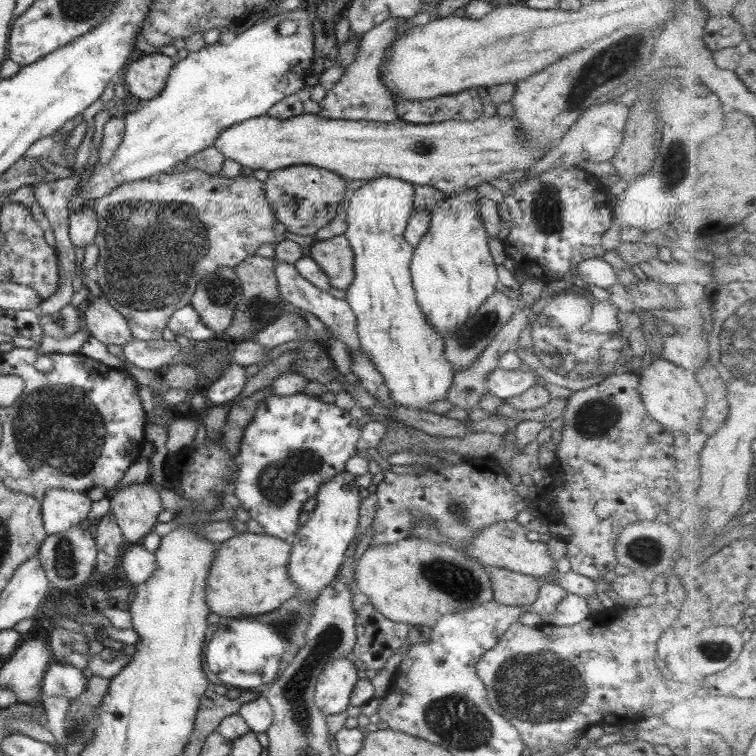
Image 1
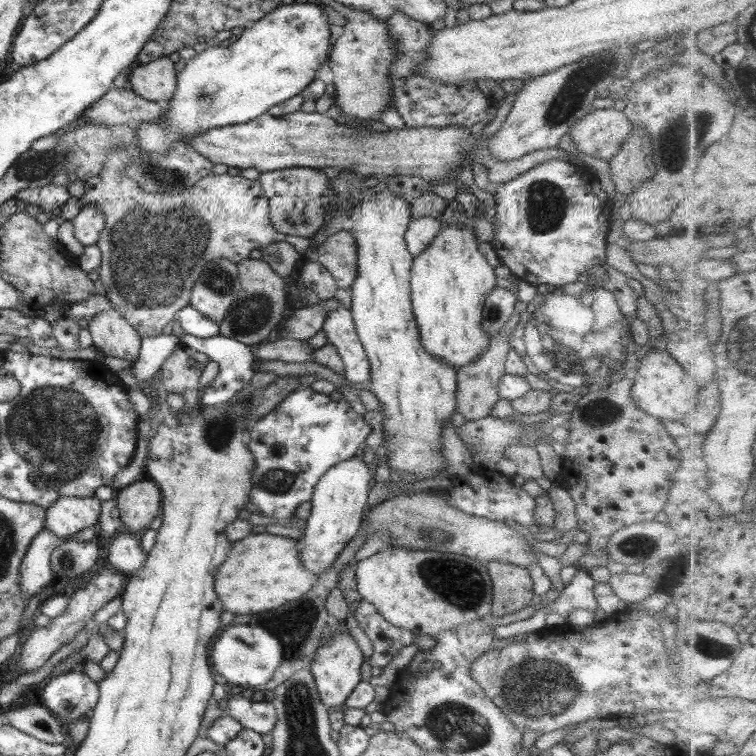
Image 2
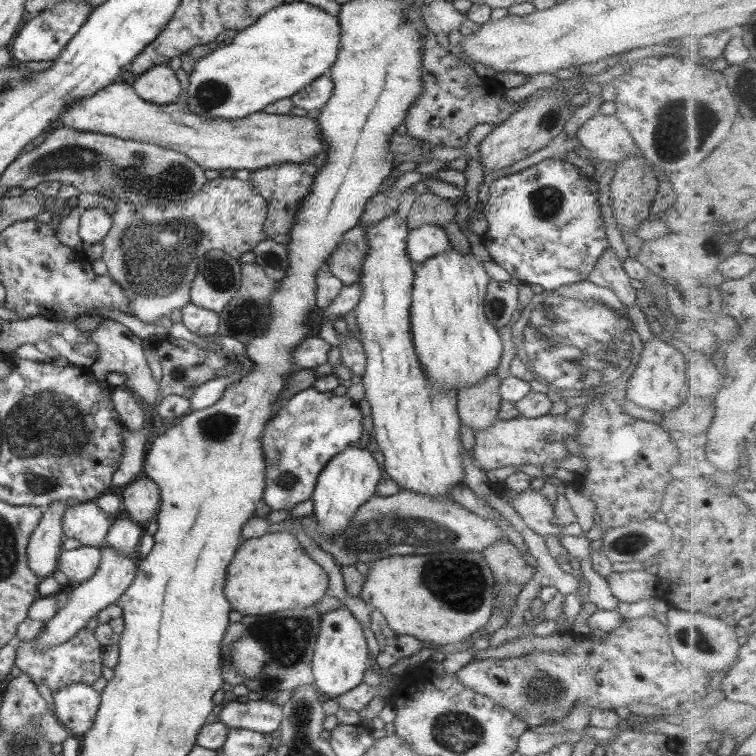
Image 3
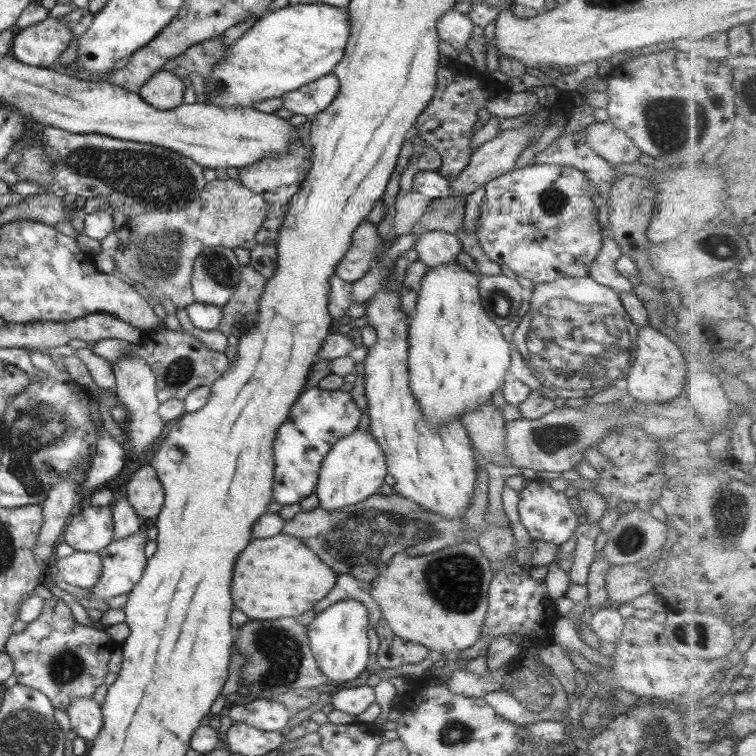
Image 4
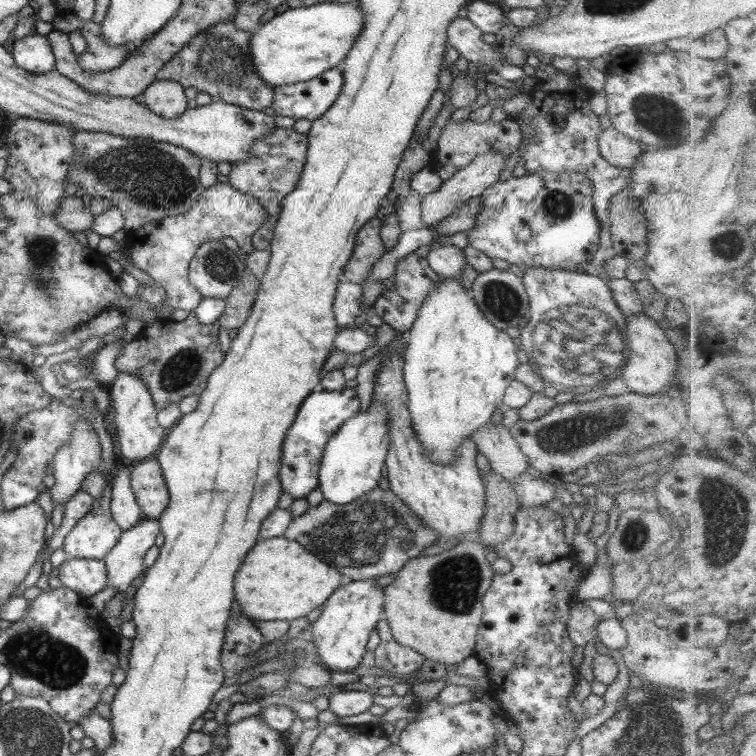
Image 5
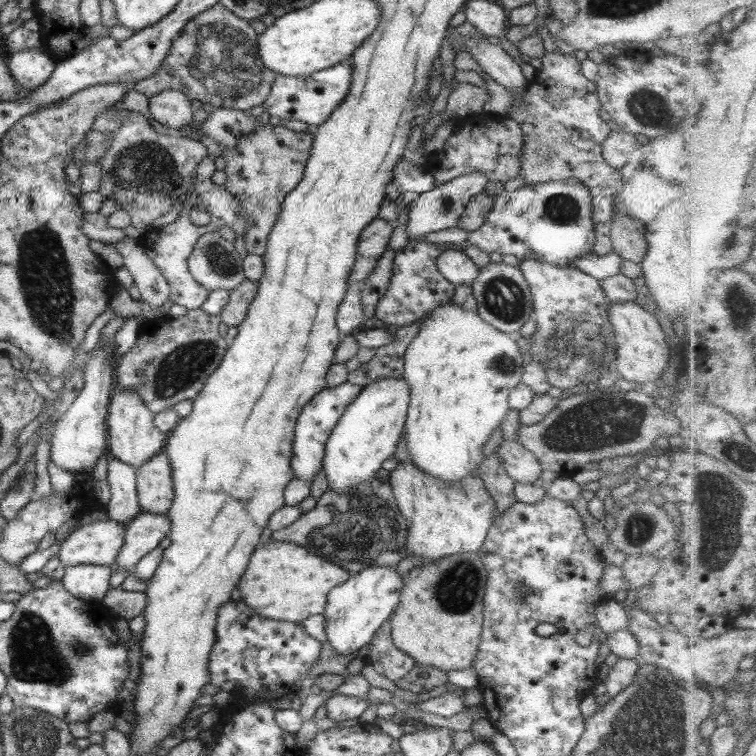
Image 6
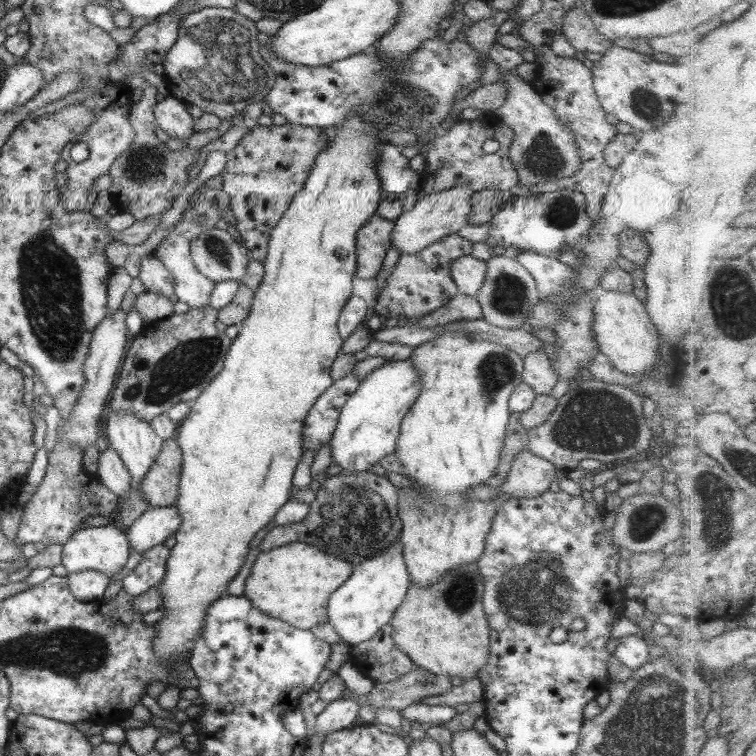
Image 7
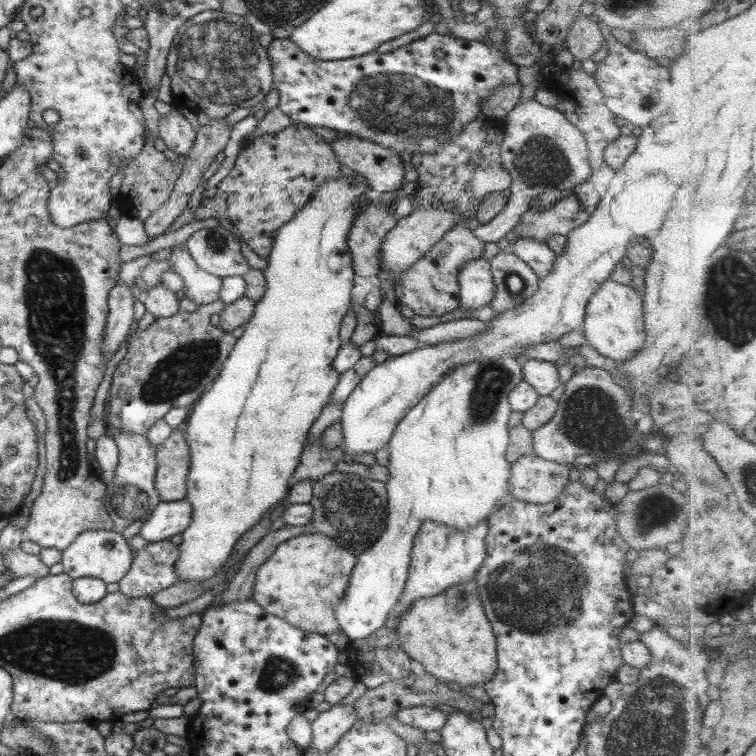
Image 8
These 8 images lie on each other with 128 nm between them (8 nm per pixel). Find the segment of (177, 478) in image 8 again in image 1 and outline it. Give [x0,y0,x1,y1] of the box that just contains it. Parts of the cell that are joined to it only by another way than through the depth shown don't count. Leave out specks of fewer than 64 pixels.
[108,484,161,544]

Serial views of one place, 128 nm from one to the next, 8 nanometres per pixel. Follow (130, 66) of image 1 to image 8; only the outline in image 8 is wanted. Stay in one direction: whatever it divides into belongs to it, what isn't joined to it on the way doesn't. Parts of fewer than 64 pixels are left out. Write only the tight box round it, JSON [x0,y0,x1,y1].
[158,104,196,157]

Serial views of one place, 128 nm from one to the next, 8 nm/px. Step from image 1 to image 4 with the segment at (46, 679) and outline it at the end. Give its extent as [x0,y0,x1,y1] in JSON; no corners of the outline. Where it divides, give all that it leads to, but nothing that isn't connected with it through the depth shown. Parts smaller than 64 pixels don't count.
[67,697,103,742]

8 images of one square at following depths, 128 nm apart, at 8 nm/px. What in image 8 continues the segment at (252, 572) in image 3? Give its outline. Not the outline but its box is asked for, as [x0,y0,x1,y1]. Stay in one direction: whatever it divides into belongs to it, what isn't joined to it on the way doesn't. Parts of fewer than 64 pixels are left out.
[251,534,356,636]

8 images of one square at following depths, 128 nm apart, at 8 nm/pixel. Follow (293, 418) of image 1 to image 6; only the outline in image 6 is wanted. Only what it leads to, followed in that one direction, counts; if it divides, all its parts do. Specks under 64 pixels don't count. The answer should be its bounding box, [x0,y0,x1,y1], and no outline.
[291,381,362,482]

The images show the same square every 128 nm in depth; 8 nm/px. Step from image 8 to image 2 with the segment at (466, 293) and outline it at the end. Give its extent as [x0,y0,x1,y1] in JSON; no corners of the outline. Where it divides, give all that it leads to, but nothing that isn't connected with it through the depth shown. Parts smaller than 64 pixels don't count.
[404,216,441,258]

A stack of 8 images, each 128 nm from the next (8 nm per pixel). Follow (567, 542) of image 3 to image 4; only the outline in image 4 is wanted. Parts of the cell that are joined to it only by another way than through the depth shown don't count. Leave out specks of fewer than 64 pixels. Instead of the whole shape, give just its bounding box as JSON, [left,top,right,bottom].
[516,479,582,545]

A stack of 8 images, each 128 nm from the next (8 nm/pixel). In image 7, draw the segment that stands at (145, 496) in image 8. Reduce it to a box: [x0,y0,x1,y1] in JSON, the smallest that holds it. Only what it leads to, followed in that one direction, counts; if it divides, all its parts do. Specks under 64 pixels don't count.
[105,412,163,529]

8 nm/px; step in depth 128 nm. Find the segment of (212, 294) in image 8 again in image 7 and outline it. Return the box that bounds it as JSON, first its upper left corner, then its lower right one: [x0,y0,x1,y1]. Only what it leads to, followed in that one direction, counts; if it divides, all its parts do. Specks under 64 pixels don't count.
[151,182,229,309]

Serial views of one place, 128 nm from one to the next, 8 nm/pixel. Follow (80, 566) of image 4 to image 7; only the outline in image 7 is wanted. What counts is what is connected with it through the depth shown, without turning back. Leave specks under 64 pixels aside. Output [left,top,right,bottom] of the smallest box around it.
[67,570,109,602]

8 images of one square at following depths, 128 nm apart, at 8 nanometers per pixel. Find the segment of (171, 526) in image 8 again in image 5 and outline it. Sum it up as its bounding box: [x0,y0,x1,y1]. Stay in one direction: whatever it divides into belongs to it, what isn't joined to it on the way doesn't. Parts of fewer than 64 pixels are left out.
[103,518,161,590]

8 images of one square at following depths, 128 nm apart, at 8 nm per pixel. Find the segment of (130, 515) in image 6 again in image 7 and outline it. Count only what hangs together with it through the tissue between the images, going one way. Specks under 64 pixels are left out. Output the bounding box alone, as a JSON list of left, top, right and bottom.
[94,448,129,498]

